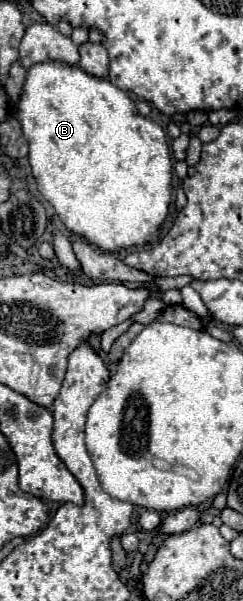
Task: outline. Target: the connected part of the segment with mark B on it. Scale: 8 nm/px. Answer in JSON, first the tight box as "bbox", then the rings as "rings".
{"bbox":[19,62,173,252],"rings":[[[43,62],[35,64],[27,70],[27,80],[23,86],[23,94],[19,100],[19,120],[23,126],[23,136],[29,142],[29,164],[31,172],[35,176],[37,188],[43,194],[43,198],[55,208],[59,220],[73,232],[79,234],[81,238],[89,240],[89,244],[97,246],[103,252],[117,252],[117,250],[127,250],[131,246],[143,246],[159,238],[159,228],[163,226],[169,206],[173,202],[173,186],[171,186],[171,174],[173,174],[173,164],[171,164],[171,154],[169,154],[169,144],[167,144],[167,134],[165,130],[155,124],[153,120],[141,116],[135,108],[135,102],[123,92],[121,88],[115,88],[109,80],[105,78],[95,78],[87,72],[83,72],[79,66],[67,66],[63,62]]]}

